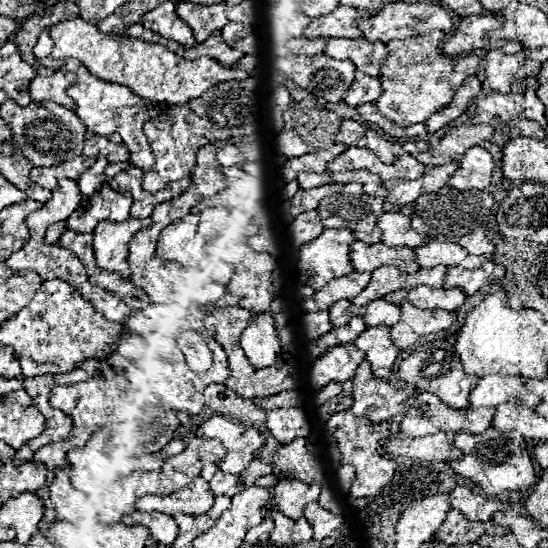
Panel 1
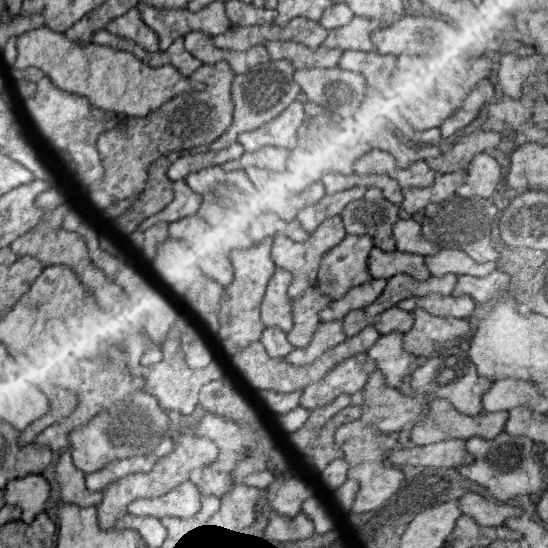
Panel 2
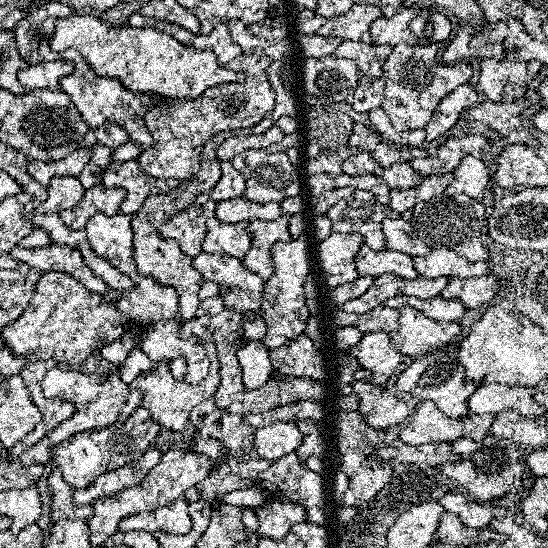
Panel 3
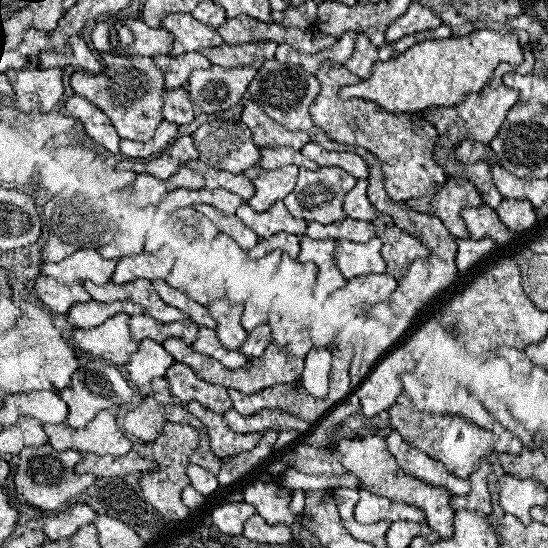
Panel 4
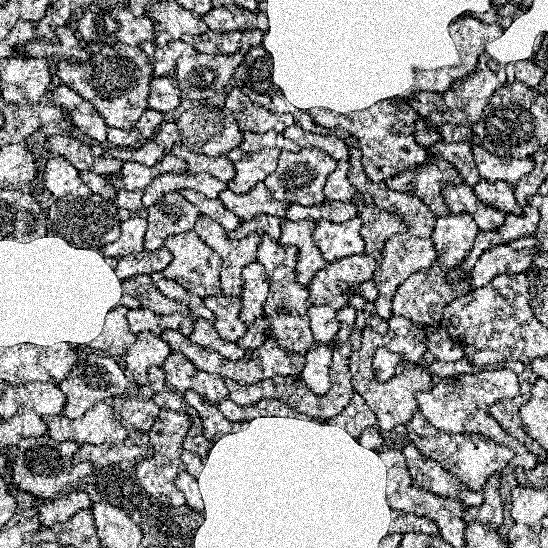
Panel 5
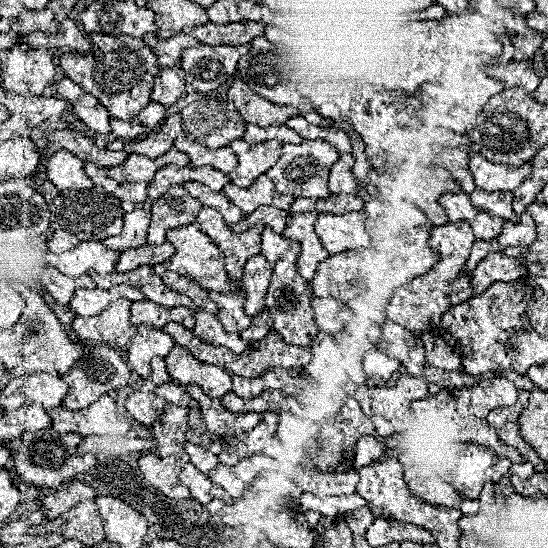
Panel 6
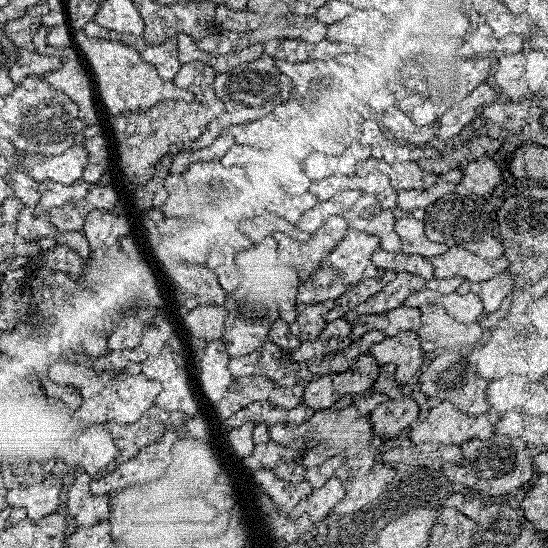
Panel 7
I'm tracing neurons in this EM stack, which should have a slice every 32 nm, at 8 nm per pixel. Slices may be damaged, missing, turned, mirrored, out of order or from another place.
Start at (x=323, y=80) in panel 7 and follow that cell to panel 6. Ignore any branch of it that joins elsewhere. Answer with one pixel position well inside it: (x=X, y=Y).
(x=205, y=68)

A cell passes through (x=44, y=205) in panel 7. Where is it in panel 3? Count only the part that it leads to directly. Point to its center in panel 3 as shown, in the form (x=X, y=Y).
(x=64, y=192)

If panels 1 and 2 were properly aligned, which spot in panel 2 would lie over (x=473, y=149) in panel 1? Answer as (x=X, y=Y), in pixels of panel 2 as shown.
(x=480, y=156)

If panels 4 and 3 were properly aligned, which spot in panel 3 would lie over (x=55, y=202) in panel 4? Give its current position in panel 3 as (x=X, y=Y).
(x=473, y=205)

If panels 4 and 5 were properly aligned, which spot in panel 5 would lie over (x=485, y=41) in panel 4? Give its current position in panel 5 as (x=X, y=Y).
(x=470, y=29)

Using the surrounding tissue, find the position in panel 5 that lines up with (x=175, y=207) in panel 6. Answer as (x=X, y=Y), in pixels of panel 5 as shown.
(x=172, y=215)

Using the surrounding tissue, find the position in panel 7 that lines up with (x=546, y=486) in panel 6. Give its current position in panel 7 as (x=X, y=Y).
(x=18, y=468)

